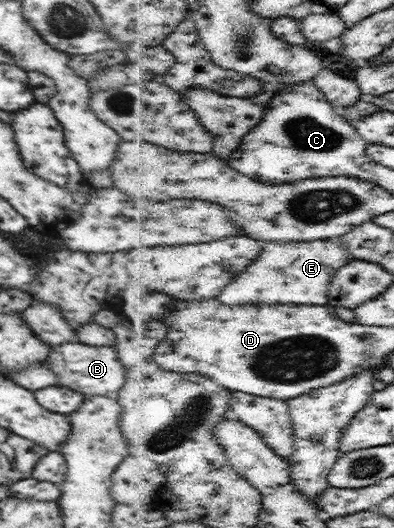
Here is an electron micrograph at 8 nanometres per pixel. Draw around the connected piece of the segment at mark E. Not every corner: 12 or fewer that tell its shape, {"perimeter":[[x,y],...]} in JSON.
{"perimeter":[[337,239],[264,241],[226,305],[326,305]]}

